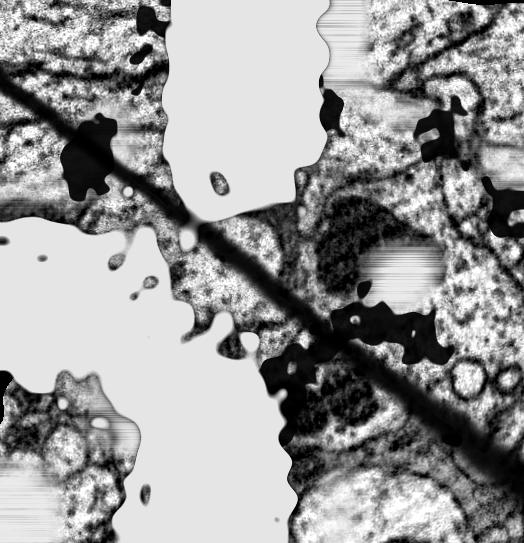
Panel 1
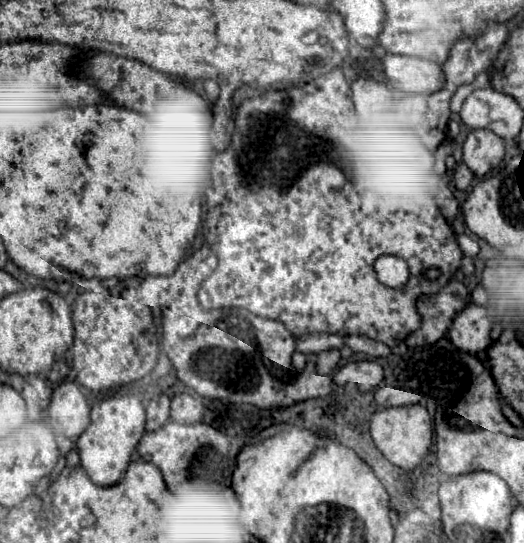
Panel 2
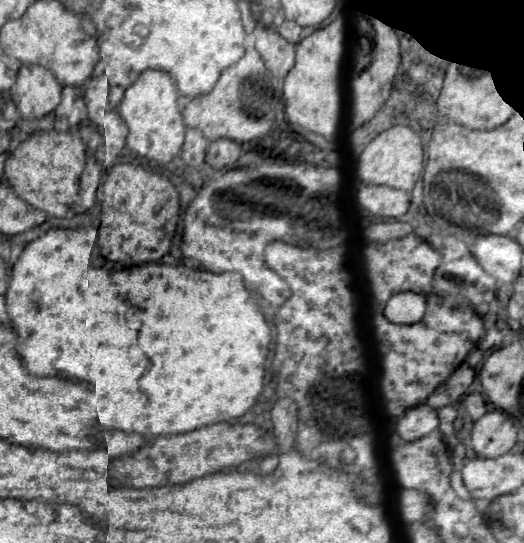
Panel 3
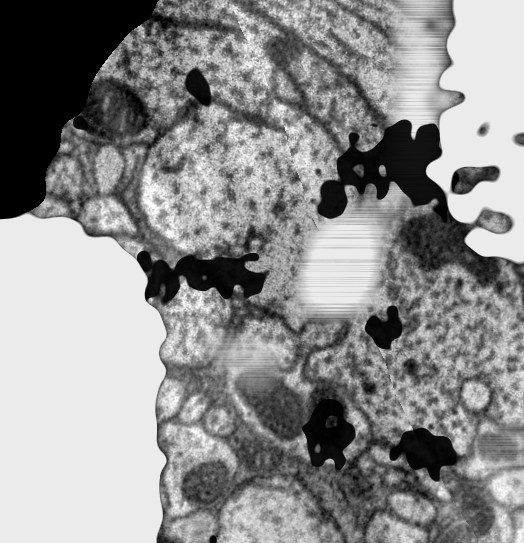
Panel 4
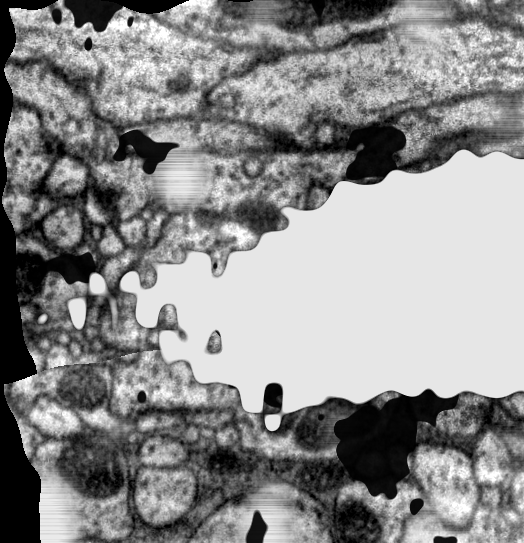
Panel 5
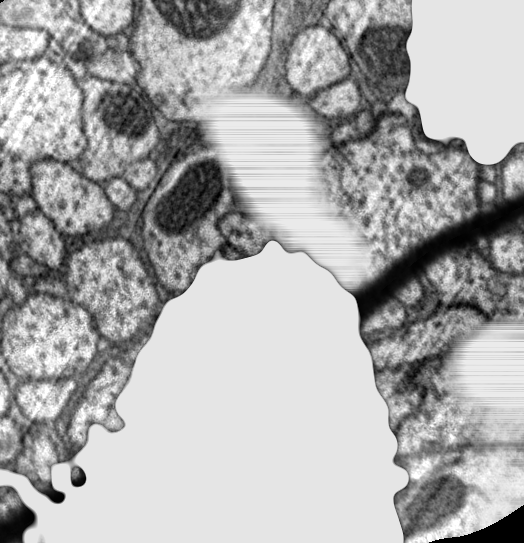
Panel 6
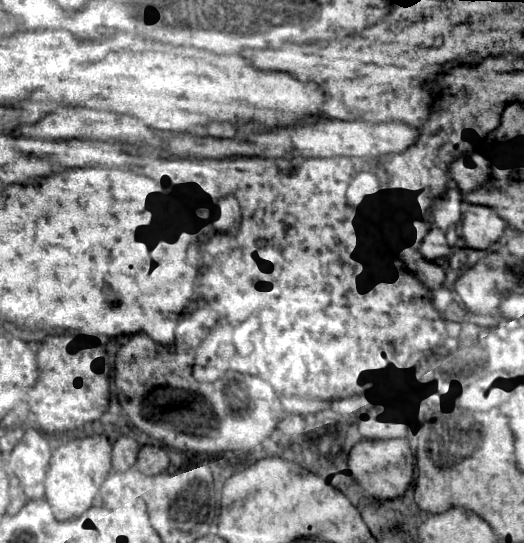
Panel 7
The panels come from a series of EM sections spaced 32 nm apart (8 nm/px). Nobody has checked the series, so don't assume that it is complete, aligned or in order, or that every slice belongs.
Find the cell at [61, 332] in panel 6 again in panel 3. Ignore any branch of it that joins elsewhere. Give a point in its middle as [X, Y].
[56, 170]

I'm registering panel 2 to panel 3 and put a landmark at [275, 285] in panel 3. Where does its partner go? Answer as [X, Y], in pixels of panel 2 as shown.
[204, 266]

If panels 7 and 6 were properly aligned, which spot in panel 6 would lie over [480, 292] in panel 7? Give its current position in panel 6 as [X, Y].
[521, 181]

